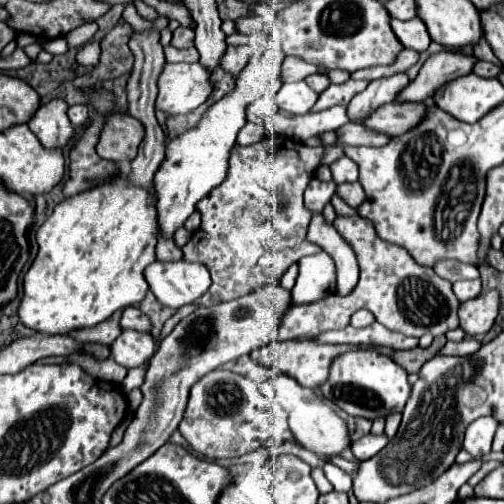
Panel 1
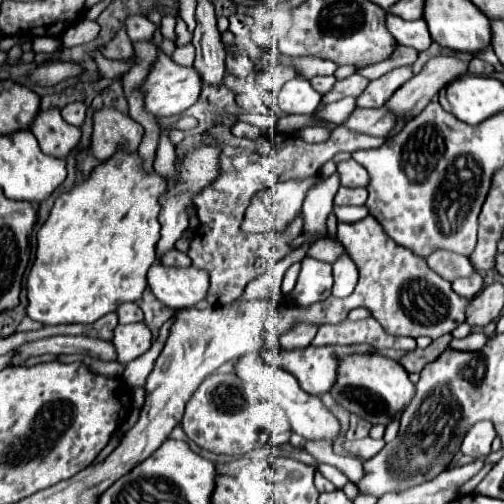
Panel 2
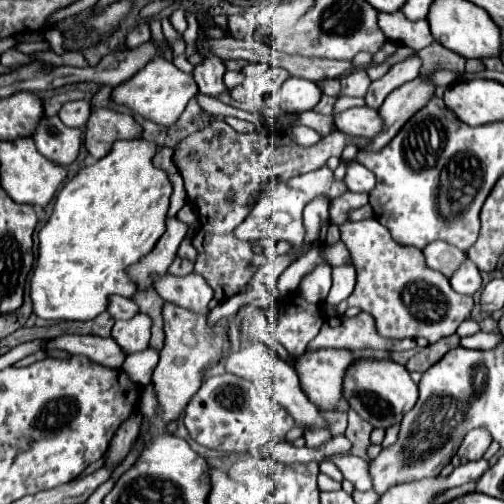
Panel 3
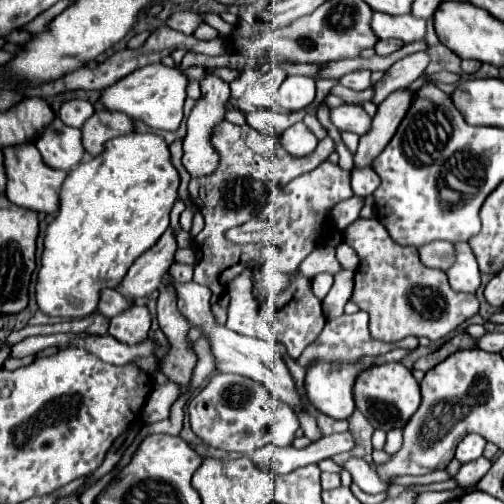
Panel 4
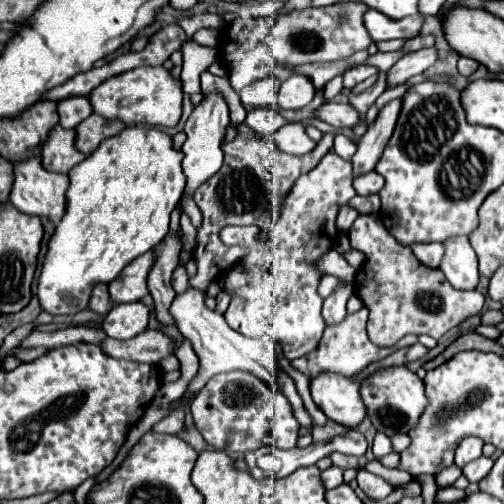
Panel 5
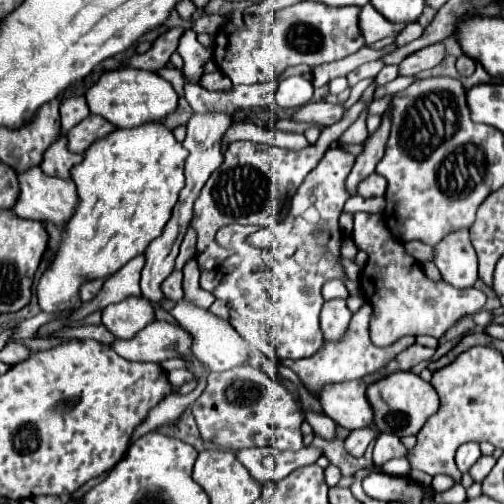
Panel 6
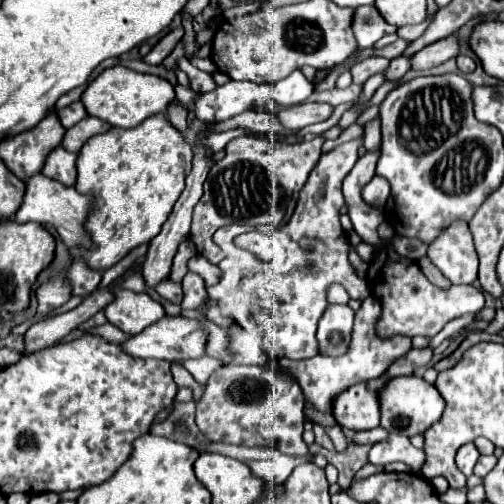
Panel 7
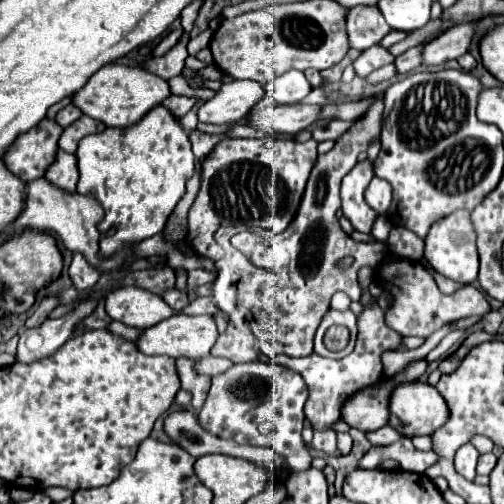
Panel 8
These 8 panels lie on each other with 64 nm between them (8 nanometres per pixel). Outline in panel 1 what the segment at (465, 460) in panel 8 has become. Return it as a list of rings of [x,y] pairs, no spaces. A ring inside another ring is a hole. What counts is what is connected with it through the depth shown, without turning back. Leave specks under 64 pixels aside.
[[[490,416],[486,418],[478,418],[474,420],[468,428],[466,428],[466,438],[464,438],[464,444],[462,448],[472,456],[472,458],[482,458],[484,454],[490,452],[490,446],[492,446],[492,438],[494,438],[494,432],[498,428],[498,422]]]

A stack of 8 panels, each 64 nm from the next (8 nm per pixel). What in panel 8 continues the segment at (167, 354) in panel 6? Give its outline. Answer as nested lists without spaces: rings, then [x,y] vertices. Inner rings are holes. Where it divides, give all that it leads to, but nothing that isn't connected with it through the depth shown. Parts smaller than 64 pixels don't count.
[[[176,314],[168,320],[162,320],[160,324],[146,328],[144,334],[136,340],[140,352],[144,354],[164,354],[164,356],[172,356],[172,358],[194,358],[200,360],[204,356],[208,356],[210,348],[216,344],[218,340],[218,328],[214,322],[214,316],[188,316],[188,314]]]

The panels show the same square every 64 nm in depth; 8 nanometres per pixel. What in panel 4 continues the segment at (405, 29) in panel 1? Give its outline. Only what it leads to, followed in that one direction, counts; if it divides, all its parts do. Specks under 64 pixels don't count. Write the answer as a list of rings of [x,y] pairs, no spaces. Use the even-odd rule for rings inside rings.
[[[372,12],[370,26],[378,38],[398,38],[406,44],[414,40],[424,40],[426,32],[426,20],[416,18],[412,14],[388,16],[384,12]]]

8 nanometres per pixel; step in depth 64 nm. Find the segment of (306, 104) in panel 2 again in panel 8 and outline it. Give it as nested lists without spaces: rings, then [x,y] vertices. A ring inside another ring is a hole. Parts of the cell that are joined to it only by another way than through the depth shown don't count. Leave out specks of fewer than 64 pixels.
[[[288,70],[282,76],[274,78],[270,84],[270,92],[276,104],[298,104],[310,90],[312,86],[300,70]]]

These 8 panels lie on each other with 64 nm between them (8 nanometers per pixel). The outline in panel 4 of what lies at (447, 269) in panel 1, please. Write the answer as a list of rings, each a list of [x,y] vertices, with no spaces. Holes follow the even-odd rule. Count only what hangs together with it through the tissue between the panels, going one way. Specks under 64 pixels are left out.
[[[430,242],[426,246],[420,246],[418,254],[420,254],[422,264],[426,264],[428,268],[446,270],[452,264],[452,260],[454,260],[452,258],[454,248],[448,242]]]

